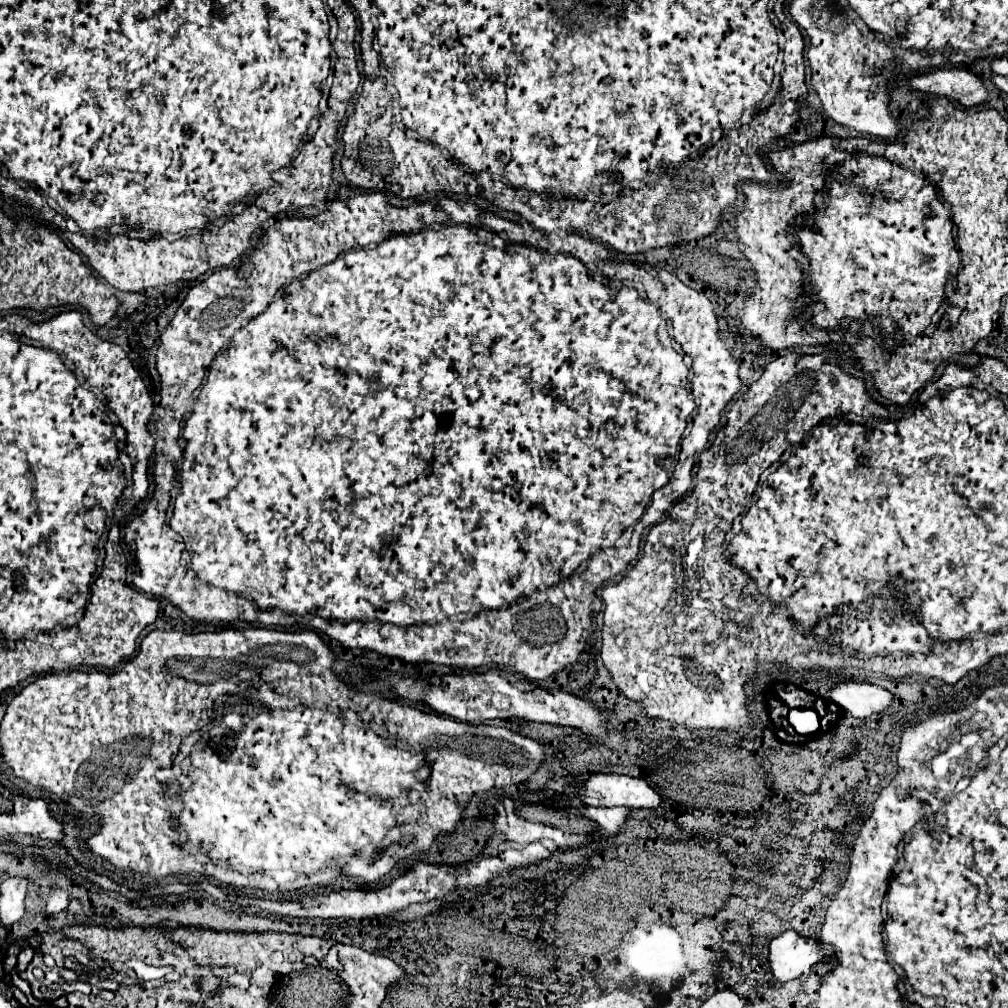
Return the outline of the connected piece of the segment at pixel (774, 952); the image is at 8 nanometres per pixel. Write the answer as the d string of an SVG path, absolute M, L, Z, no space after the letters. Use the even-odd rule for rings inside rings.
M787 930L785 934L773 938L769 944L771 972L781 984L799 978L821 960L821 948L807 942L801 934L793 930Z

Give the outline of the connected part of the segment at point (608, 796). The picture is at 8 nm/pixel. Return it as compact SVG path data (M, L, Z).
M593 774L581 788L579 798L587 806L629 806L655 810L663 806L663 796L643 778L619 774Z

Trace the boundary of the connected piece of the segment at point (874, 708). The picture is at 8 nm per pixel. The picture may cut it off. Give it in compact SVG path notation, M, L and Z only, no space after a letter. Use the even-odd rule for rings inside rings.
M843 682L829 692L829 700L855 718L871 718L893 706L895 696L869 682Z

